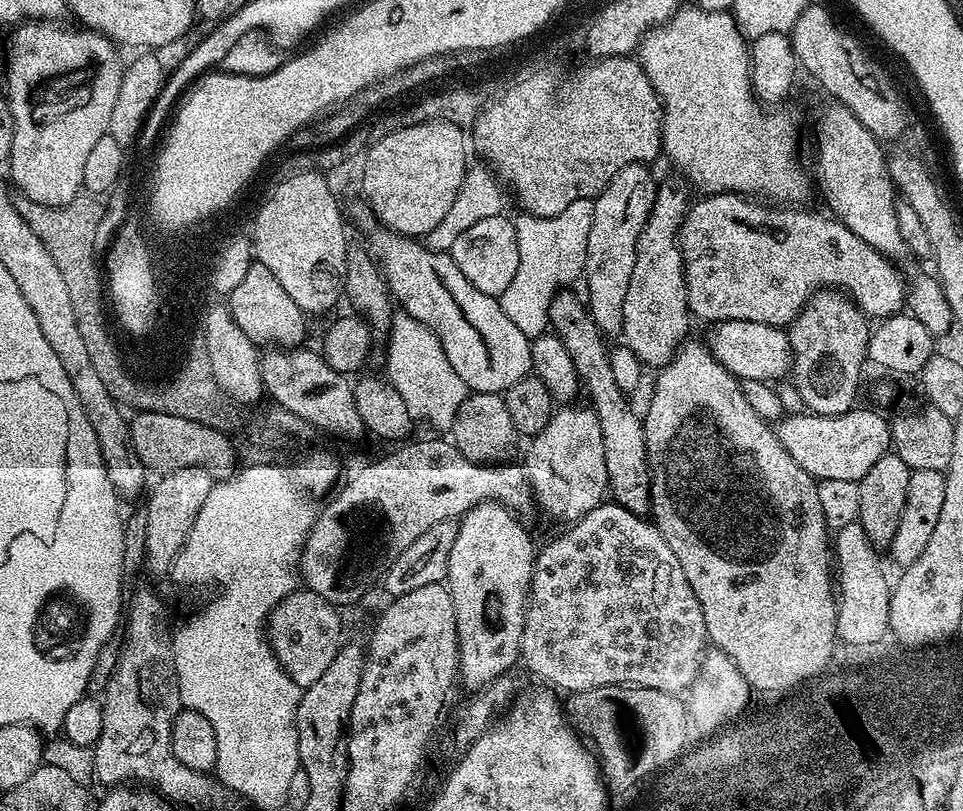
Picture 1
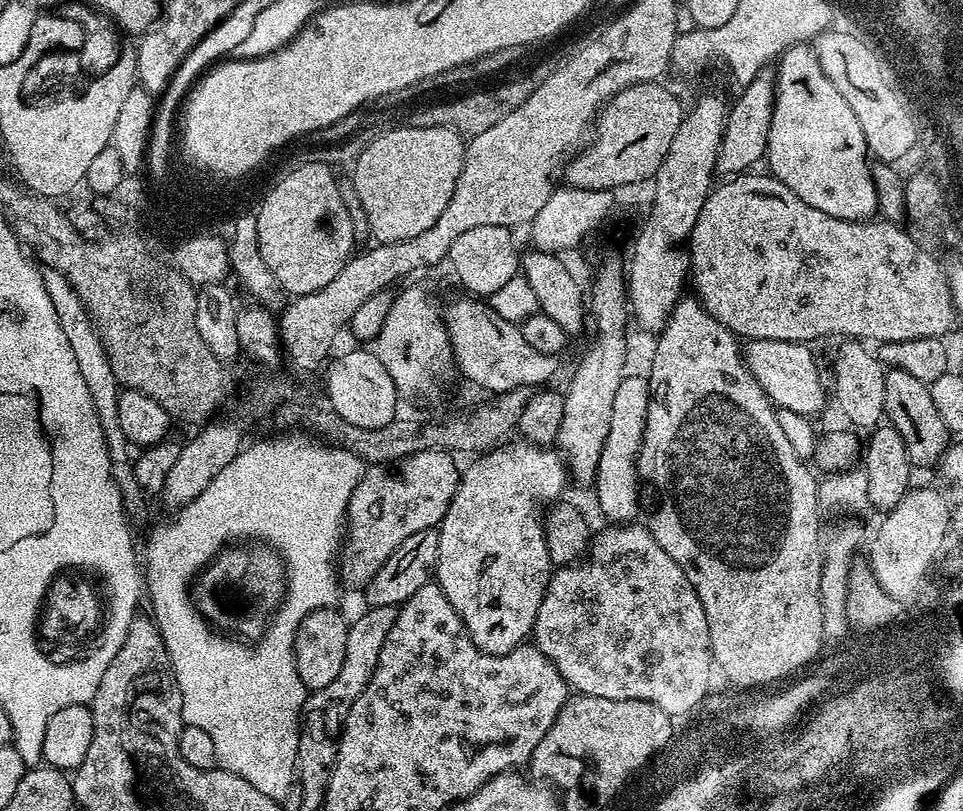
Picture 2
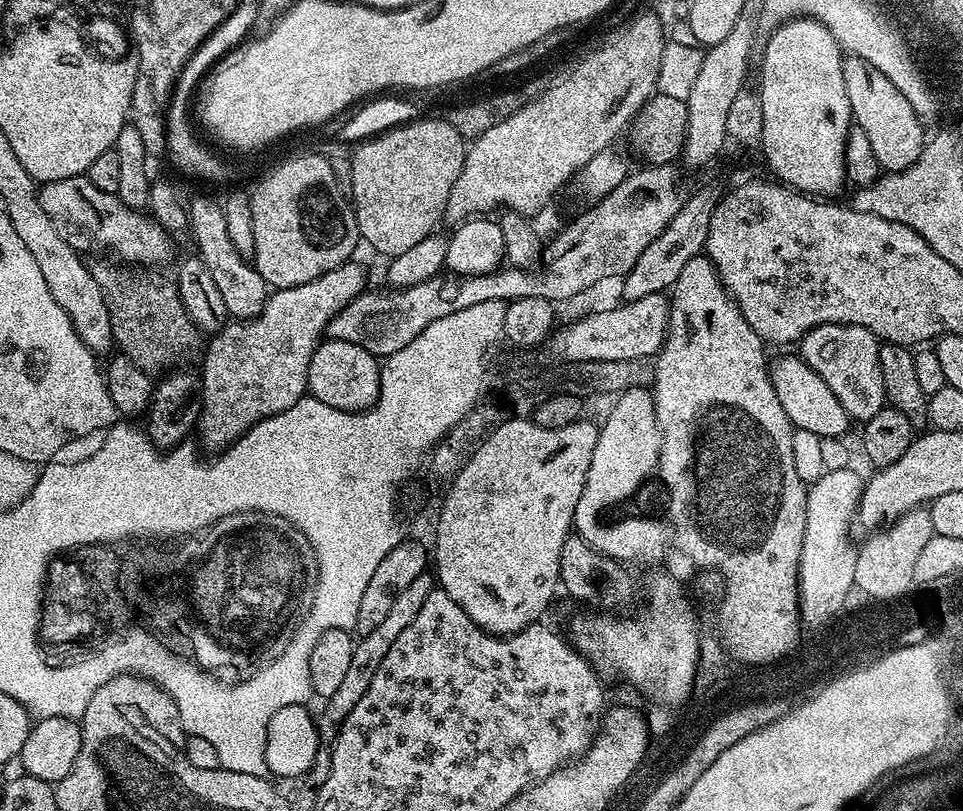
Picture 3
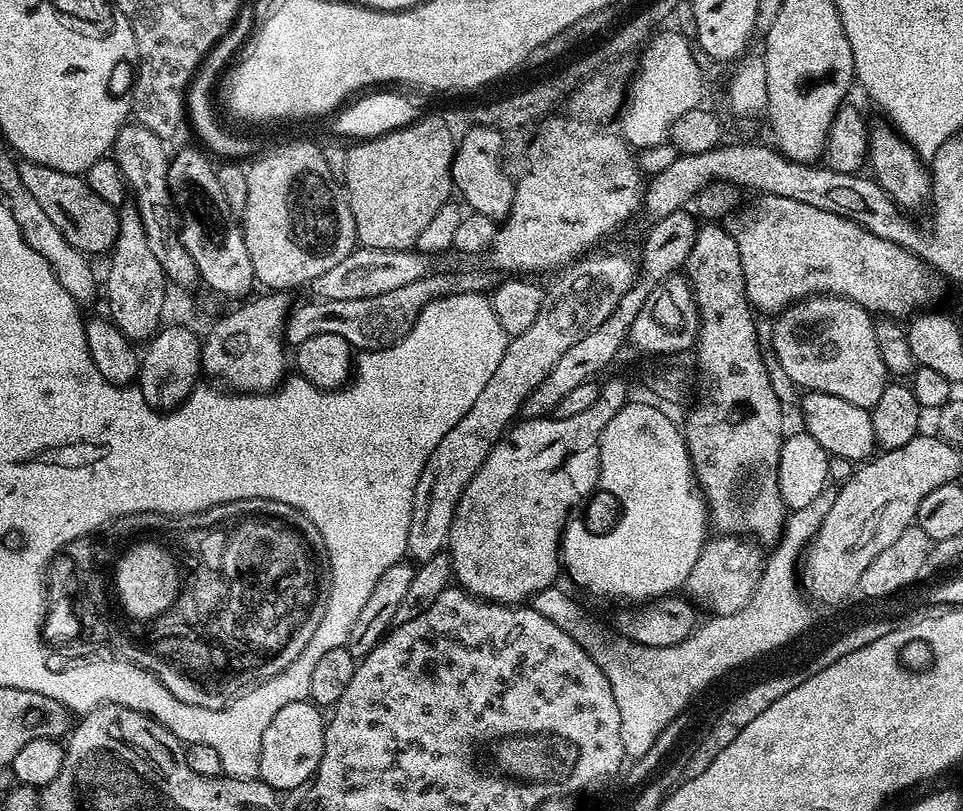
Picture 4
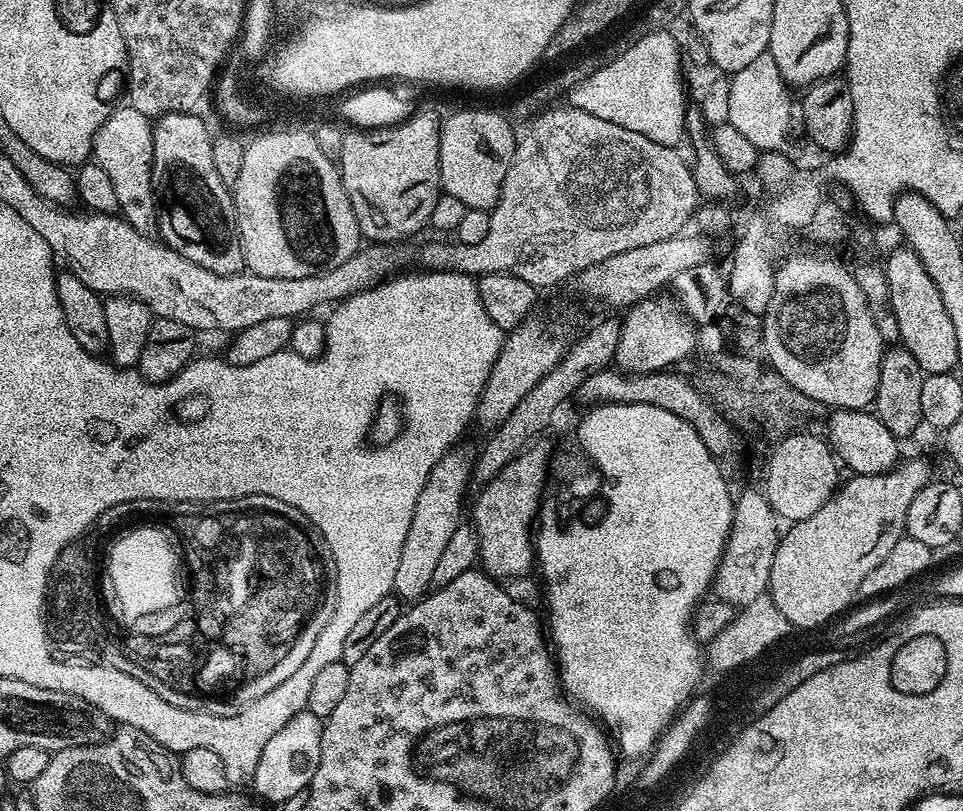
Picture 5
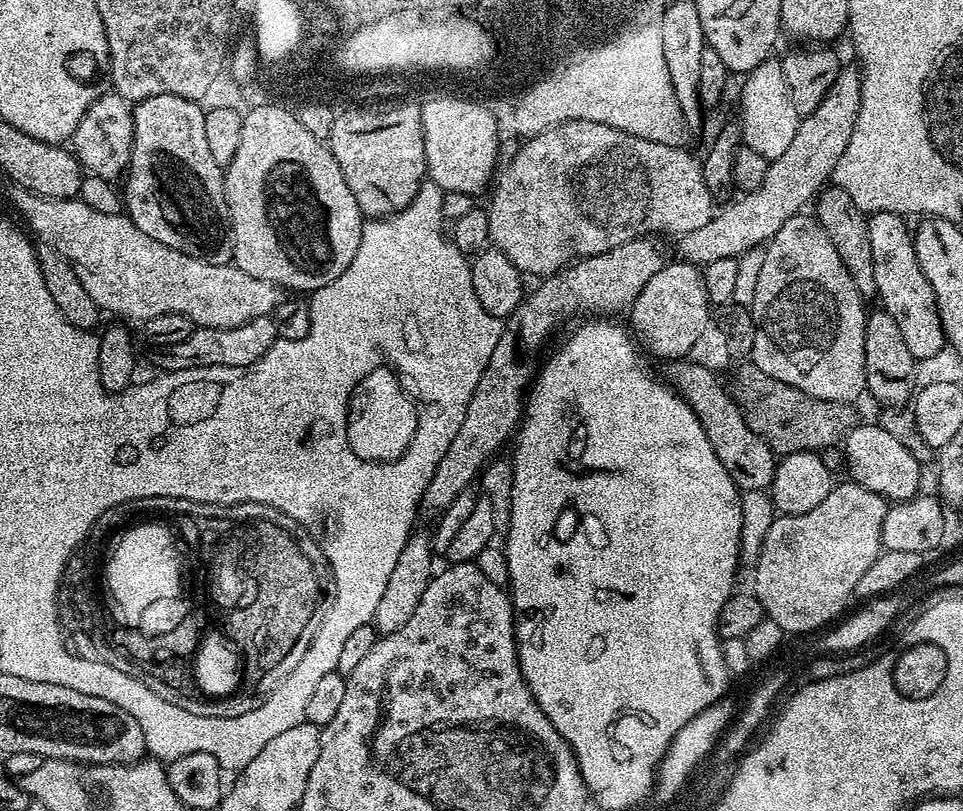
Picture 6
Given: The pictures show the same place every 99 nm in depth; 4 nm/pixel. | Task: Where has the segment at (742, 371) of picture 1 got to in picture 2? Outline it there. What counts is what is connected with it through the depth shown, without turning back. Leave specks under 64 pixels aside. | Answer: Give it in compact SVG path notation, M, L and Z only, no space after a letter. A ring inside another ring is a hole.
M774 338L749 339L743 345L744 365L754 374L758 386L778 408L816 418L824 408L824 380L807 343L784 342Z

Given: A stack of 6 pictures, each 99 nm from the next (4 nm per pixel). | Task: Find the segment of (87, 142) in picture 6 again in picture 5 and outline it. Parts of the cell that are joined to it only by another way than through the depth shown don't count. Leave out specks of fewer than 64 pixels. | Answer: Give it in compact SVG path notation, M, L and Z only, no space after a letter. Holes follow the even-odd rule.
M131 106L113 107L108 117L92 139L91 159L114 182L114 194L118 194L119 215L137 230L148 230L158 208L158 192L152 183L152 129L153 121L146 114Z

